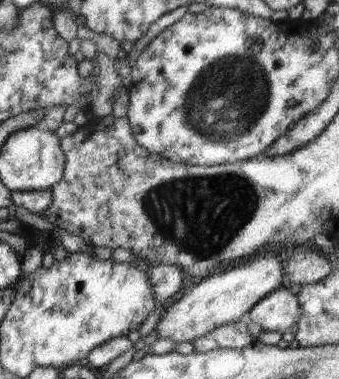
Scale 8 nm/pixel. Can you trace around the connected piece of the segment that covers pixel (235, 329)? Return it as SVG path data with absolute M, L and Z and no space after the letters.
M238 320L220 326L202 338L195 338L192 342L194 352L207 352L210 350L233 350L250 346L254 343L250 336L247 320Z

